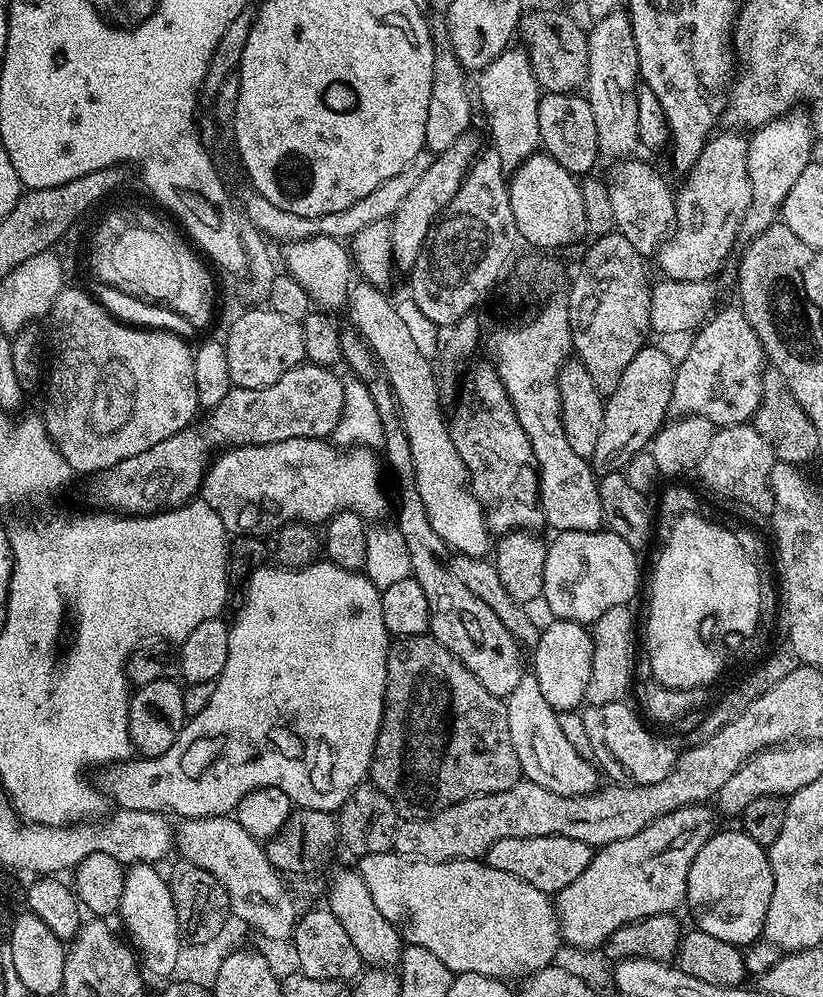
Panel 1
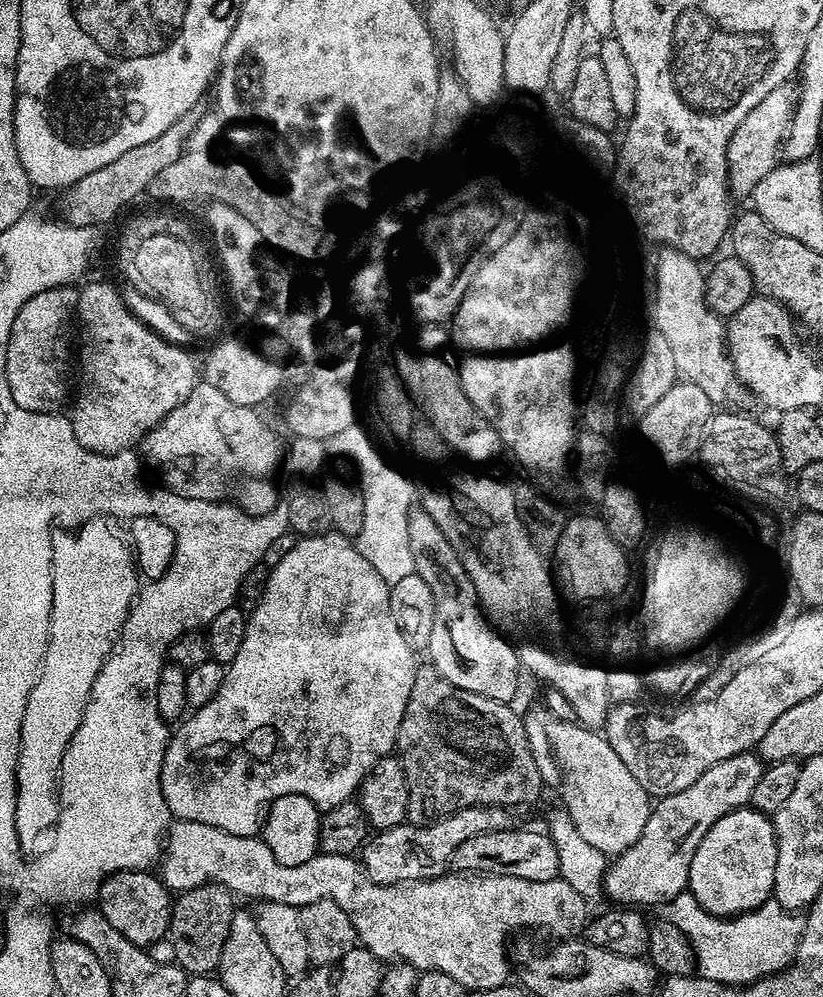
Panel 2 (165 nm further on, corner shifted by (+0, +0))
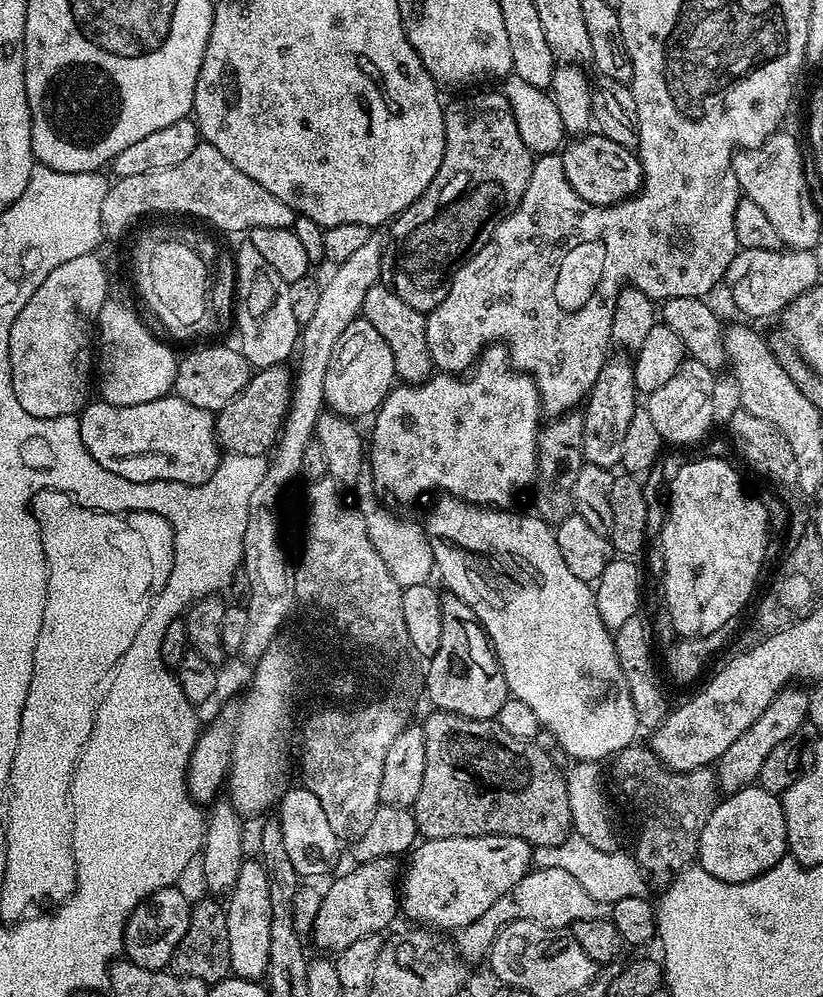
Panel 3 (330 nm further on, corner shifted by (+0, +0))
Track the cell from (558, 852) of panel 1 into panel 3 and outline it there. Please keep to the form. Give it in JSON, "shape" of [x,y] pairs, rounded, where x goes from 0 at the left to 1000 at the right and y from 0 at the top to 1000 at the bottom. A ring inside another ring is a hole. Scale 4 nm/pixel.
{"shape":[[[558,839],[557,841],[527,841],[515,843],[504,848],[499,856],[501,864],[496,867],[496,872],[490,872],[488,886],[484,891],[484,907],[501,923],[512,923],[512,928],[530,931],[549,931],[558,933],[571,929],[600,905],[605,905],[608,899],[622,893],[629,885],[642,875],[646,874],[648,850],[640,847],[634,841],[623,839]]]}

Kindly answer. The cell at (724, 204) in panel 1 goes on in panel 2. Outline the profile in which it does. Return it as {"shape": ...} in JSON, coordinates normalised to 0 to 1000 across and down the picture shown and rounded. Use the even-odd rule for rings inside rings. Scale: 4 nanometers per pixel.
{"shape":[[[962,82],[940,86],[940,90],[936,90],[936,94],[931,94],[931,98],[926,98],[926,102],[921,102],[921,106],[916,106],[906,118],[902,118],[902,126],[897,126],[892,132],[885,147],[885,183],[896,198],[913,198],[921,183],[926,183],[926,179],[943,169],[967,109],[968,91],[968,85]]]}

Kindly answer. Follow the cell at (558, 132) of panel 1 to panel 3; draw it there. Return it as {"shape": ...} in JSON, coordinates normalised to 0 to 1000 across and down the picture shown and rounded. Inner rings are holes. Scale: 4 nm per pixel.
{"shape":[[[707,134],[695,138],[684,145],[679,153],[683,166],[693,187],[712,203],[725,205],[733,209],[742,205],[755,205],[765,197],[772,197],[783,184],[783,172],[778,165],[778,157],[761,146],[751,146],[751,142],[741,142],[733,134]]]}

